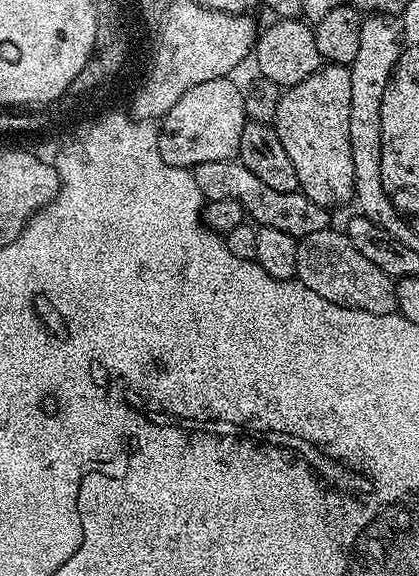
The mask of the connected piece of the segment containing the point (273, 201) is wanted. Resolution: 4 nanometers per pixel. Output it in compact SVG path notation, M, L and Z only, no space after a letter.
M236 159L208 160L207 163L193 166L192 172L205 202L235 200L241 204L245 214L257 226L273 227L301 239L315 231L327 229L331 224L331 214L322 205L313 203L300 191L280 192L273 190Z

